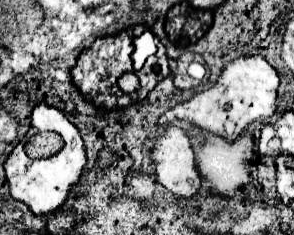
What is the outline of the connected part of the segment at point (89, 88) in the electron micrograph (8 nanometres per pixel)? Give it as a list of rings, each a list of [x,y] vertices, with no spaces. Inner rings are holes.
[[[120,31],[116,35],[108,35],[108,37],[100,37],[94,41],[94,45],[86,51],[82,51],[82,55],[78,57],[74,69],[72,69],[72,83],[78,87],[78,91],[82,93],[82,97],[86,101],[90,101],[96,109],[102,111],[114,111],[114,109],[124,109],[132,103],[142,101],[148,91],[154,89],[154,85],[158,83],[158,79],[162,79],[164,75],[168,75],[168,67],[164,65],[152,65],[150,71],[144,67],[142,71],[138,71],[138,77],[142,81],[142,89],[136,93],[122,93],[120,87],[116,85],[116,79],[124,73],[124,71],[132,71],[132,61],[130,61],[130,53],[132,53],[132,41],[134,41],[134,33],[132,31]]]

